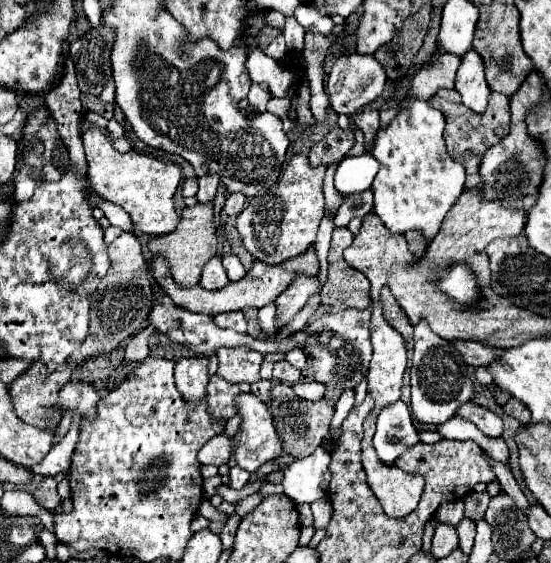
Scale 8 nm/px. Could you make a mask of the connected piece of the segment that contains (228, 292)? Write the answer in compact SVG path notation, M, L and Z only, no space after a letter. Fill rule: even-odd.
M309 249L303 255L297 255L285 263L279 265L267 265L261 261L253 261L251 269L247 271L247 275L235 283L229 283L227 287L223 287L221 291L207 291L201 285L191 287L191 289L181 289L175 285L171 273L169 273L169 265L165 263L163 257L155 257L153 259L153 277L155 281L169 293L169 297L183 309L187 311L195 311L195 313L205 313L205 315L217 315L217 313L227 313L227 311L237 311L241 307L265 307L267 303L275 301L275 297L291 283L291 279L295 279L299 273L307 273L307 275L317 275L319 271L319 259L315 255L313 249Z

